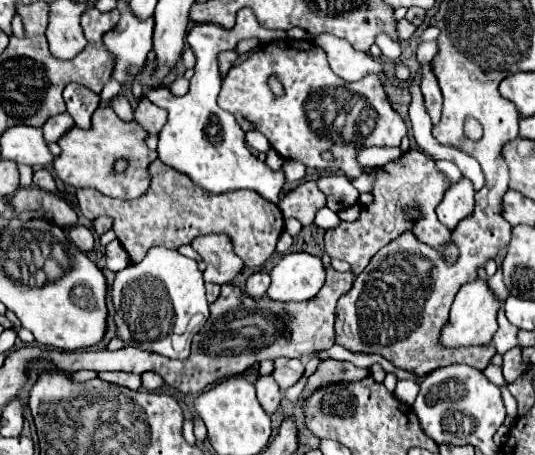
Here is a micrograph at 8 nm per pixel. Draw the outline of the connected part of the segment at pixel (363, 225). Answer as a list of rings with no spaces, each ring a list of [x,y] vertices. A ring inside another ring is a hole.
[[[408,150],[402,158],[380,168],[364,168],[364,172],[374,172],[376,176],[372,188],[374,200],[368,206],[362,206],[362,214],[356,222],[340,222],[336,228],[326,230],[324,240],[328,256],[348,262],[352,266],[352,274],[358,276],[376,250],[390,244],[390,240],[396,240],[404,230],[408,230],[408,224],[404,224],[404,204],[420,200],[420,204],[424,204],[424,220],[420,220],[420,224],[412,224],[412,232],[420,242],[436,248],[448,264],[454,264],[458,258],[458,248],[452,242],[452,230],[438,222],[436,216],[436,207],[450,188],[450,182],[436,170],[434,160],[422,150]]]

